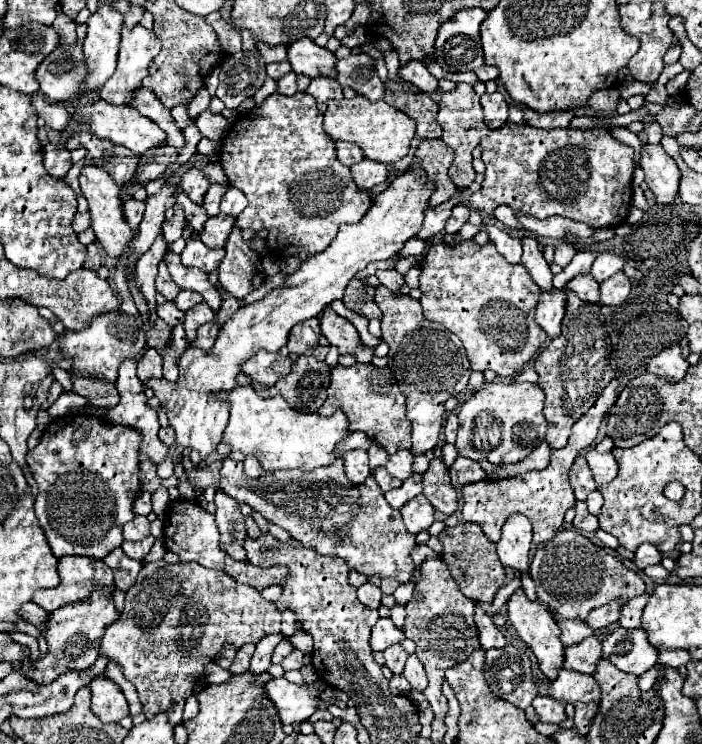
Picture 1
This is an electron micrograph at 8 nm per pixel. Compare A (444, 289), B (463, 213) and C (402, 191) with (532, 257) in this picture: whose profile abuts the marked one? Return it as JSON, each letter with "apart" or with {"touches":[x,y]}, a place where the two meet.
{"A":{"touches":[531,277]},"B":"apart","C":"apart"}

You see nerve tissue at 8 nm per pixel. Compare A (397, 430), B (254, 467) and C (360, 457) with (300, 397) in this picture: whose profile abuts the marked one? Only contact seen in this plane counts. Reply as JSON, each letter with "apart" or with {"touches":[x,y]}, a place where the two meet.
{"A":{"touches":[326,390]},"B":"apart","C":"apart"}

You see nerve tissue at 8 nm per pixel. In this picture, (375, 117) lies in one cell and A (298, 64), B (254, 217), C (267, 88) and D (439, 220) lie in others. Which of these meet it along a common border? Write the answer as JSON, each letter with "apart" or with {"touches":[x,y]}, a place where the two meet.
{"A":"apart","B":{"touches":[325,130]},"C":"apart","D":"apart"}

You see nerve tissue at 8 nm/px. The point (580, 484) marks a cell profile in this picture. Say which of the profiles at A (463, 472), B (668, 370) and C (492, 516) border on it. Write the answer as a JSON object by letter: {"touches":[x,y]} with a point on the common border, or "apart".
{"A":"apart","B":"apart","C":{"touches":[569,478]}}

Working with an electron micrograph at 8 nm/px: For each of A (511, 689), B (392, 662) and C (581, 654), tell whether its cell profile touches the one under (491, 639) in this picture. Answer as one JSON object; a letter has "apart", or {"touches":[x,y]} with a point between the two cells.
{"A":{"touches":[496,648]},"B":"apart","C":"apart"}

